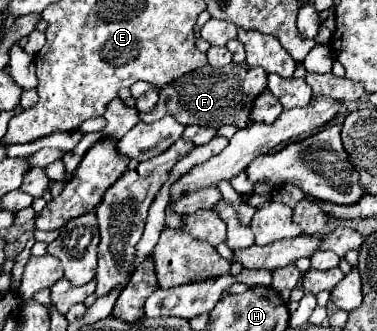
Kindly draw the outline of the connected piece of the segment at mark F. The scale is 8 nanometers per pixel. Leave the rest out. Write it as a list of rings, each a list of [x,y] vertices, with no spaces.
[[[231,62],[227,66],[237,66],[237,74],[231,74],[225,68],[215,70],[209,64],[189,74],[183,74],[181,78],[159,90],[157,106],[151,112],[139,112],[139,120],[155,122],[169,114],[183,126],[195,124],[195,126],[221,128],[223,124],[237,124],[237,128],[245,128],[249,124],[253,100],[267,88],[267,72],[251,68],[245,62],[243,64]]]

